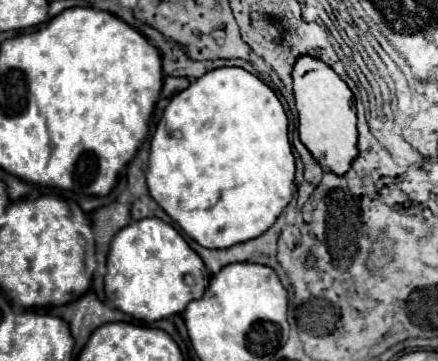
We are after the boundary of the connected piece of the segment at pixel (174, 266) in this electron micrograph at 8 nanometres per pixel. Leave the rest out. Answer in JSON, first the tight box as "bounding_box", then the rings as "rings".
{"bounding_box":[105,217,205,323],"rings":[[[147,217],[123,227],[111,241],[107,255],[105,295],[123,313],[153,323],[181,313],[189,301],[203,297],[205,263],[187,241],[165,221]]]}

